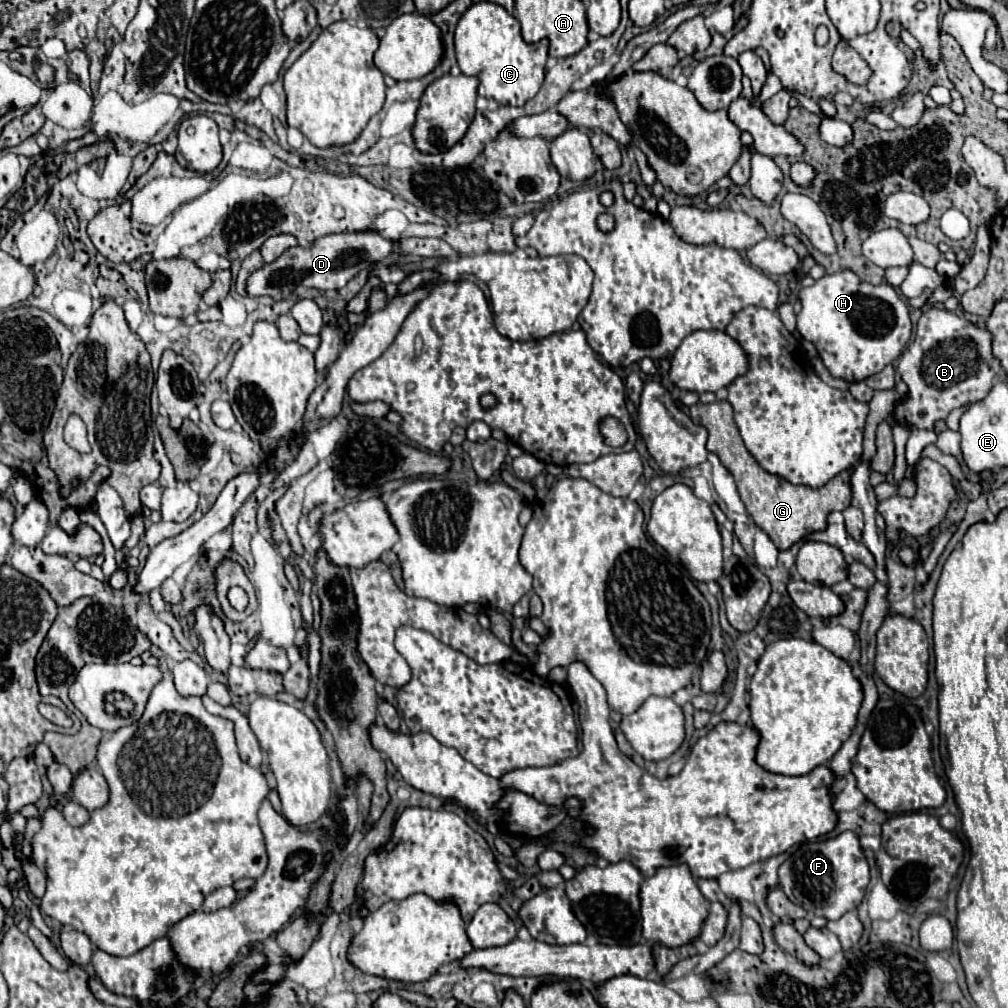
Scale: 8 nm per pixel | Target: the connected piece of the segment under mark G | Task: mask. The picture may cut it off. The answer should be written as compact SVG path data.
M718 400L714 404L696 404L690 408L690 418L694 424L700 424L708 430L708 452L716 454L720 462L728 468L732 474L738 494L746 506L746 512L754 520L758 528L762 528L770 540L774 540L778 550L788 550L792 544L802 540L806 534L812 534L816 530L824 530L826 516L834 510L842 510L850 504L850 490L848 490L848 474L842 472L836 478L832 478L822 488L808 488L808 486L796 486L790 484L778 476L772 476L764 472L758 462L752 458L752 454L746 450L736 422L732 414L732 406L726 400Z

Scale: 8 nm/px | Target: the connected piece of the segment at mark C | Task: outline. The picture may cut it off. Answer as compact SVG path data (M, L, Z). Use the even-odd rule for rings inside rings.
M478 2L470 6L456 26L454 44L462 74L476 76L480 80L478 94L502 106L524 106L536 96L544 82L548 40L526 44L520 36L520 22L498 4Z

